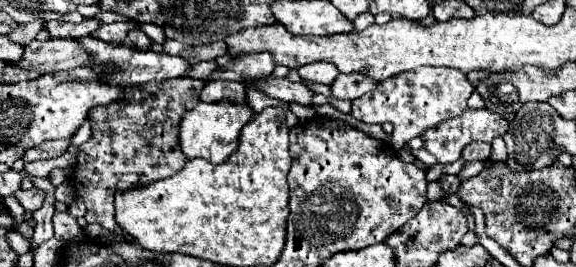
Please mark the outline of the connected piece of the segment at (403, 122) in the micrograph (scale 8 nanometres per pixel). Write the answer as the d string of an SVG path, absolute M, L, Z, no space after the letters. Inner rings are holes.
M417 67L393 75L381 81L373 91L353 101L351 115L363 123L393 123L393 150L398 151L413 137L421 137L425 131L439 123L459 117L467 111L467 99L473 93L465 75L451 67Z

